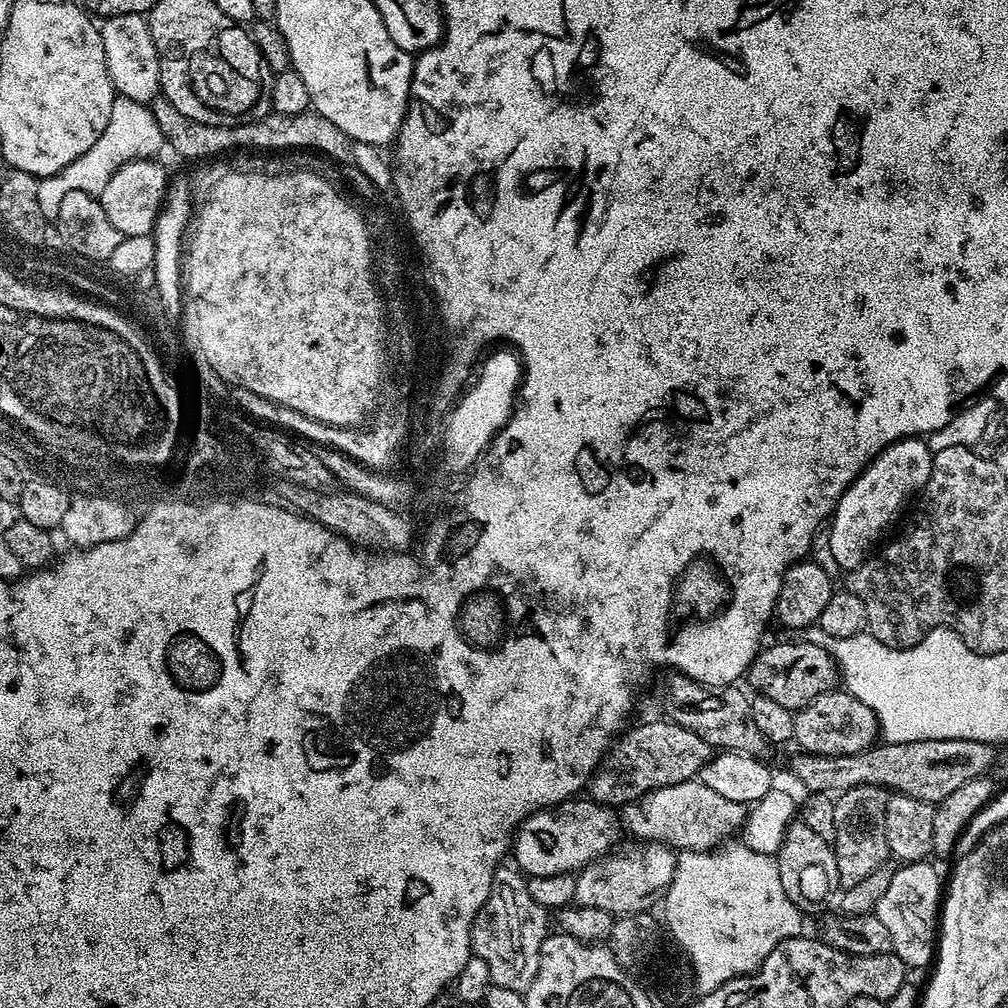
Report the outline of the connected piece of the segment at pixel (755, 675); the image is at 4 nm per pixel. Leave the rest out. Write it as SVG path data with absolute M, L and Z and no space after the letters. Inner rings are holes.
M800 638L797 644L772 644L761 647L747 670L746 681L753 693L774 698L781 706L793 710L806 707L811 700L833 691L838 684L838 665L822 646Z

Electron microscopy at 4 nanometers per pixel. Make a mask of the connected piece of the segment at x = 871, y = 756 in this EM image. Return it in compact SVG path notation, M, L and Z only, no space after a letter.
M915 740L897 744L877 743L858 754L845 756L814 756L801 751L792 760L792 772L807 787L807 791L839 794L873 784L876 788L891 790L893 793L924 800L937 805L942 798L954 794L958 786L983 777L984 772L996 762L997 745L977 740Z

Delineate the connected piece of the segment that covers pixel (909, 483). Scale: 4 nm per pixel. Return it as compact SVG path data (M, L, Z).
M923 439L897 440L878 453L871 464L856 477L856 481L844 491L836 504L836 511L830 517L832 529L826 536L830 554L834 554L834 562L838 562L841 570L857 568L868 559L877 547L876 539L883 534L884 527L899 514L900 507L927 484L932 473L933 455Z

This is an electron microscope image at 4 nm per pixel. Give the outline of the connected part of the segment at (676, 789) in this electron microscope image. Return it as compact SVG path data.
M699 779L656 789L635 802L625 804L620 810L621 825L627 833L629 830L638 840L663 843L685 852L719 849L727 841L724 839L743 825L745 817L745 805L730 802L730 798L722 798L722 794L714 794L714 790L701 784Z

